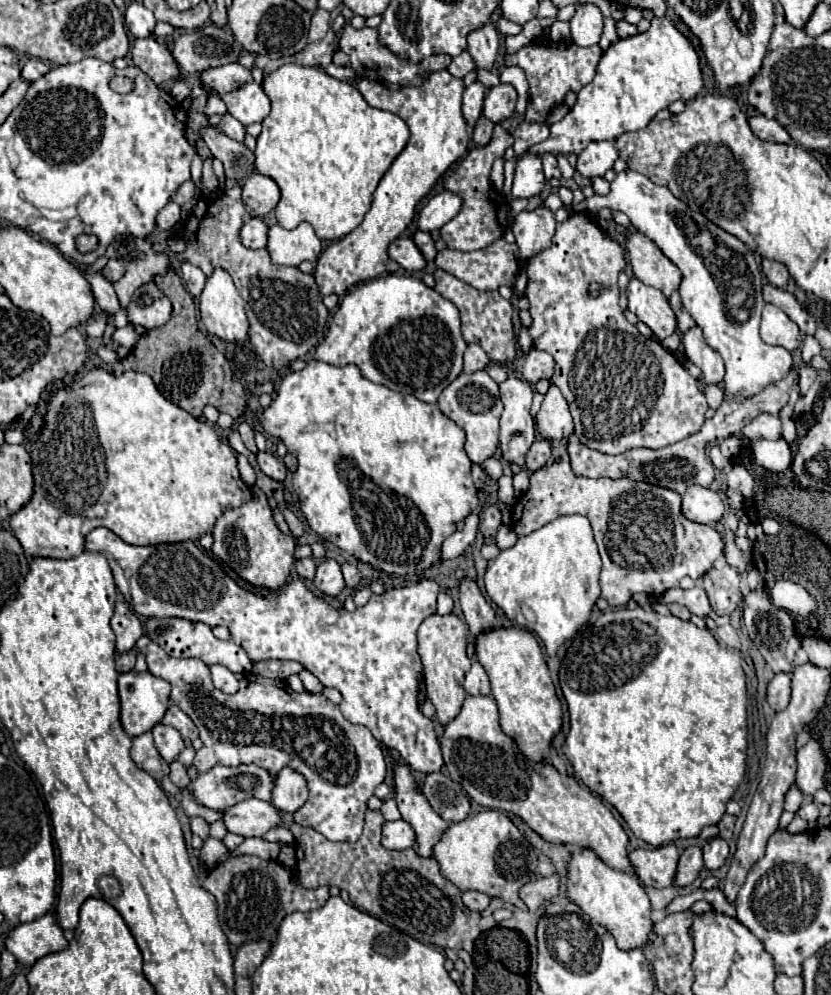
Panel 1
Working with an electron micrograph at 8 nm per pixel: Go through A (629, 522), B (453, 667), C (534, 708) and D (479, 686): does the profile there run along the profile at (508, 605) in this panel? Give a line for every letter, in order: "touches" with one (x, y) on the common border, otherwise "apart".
A: touches (592, 535)
B: apart
C: touches (532, 633)
D: apart

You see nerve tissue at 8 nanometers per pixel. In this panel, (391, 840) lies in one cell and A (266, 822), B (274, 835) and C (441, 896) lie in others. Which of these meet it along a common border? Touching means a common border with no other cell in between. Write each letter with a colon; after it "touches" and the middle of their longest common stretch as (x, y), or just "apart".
A: apart
B: apart
C: touches (390, 848)

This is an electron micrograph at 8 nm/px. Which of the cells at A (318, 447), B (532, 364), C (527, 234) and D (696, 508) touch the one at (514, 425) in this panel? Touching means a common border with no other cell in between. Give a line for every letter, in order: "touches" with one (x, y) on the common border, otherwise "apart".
A: apart
B: touches (526, 380)
C: apart
D: apart

